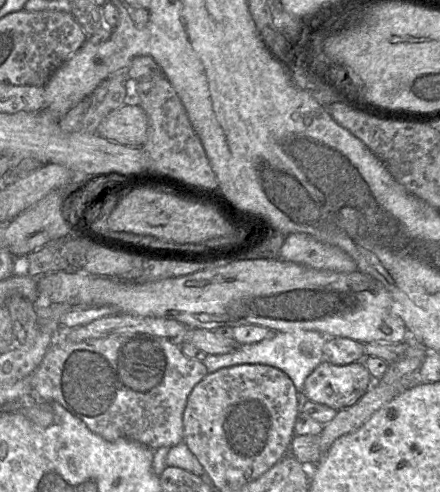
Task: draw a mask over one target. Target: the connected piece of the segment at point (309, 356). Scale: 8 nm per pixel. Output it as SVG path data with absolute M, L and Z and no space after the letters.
M317 331L274 332L260 342L242 345L231 353L208 354L202 362L208 373L241 364L264 364L276 367L292 380L301 395L306 378L323 361L322 353L326 337Z

